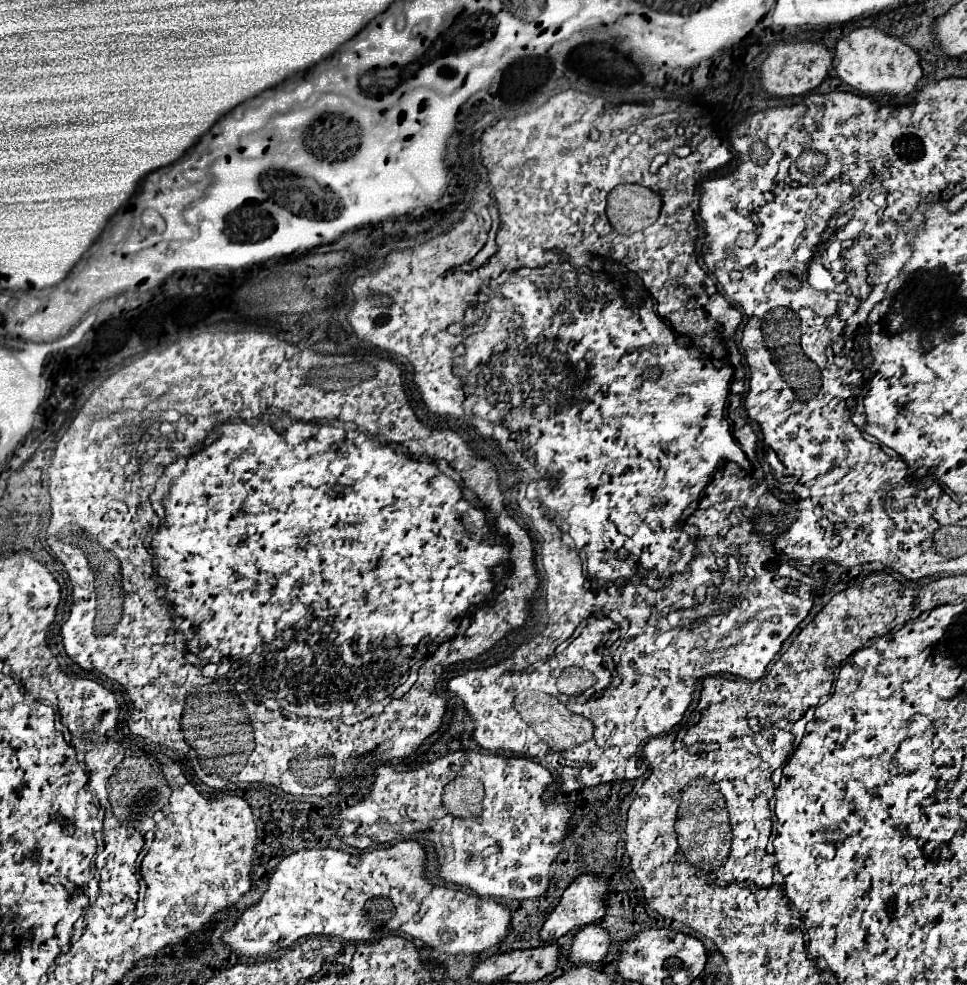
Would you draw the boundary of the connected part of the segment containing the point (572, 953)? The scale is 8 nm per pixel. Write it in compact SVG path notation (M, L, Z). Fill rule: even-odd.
M590 923L582 927L576 935L572 935L572 945L568 949L568 961L570 963L600 963L604 955L608 953L610 937L608 933Z

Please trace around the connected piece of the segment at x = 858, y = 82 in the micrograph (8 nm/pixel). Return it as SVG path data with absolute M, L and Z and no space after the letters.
M874 27L854 29L850 35L838 41L834 51L834 71L844 83L866 95L906 97L916 91L916 85L922 79L918 55L896 37L884 35Z

